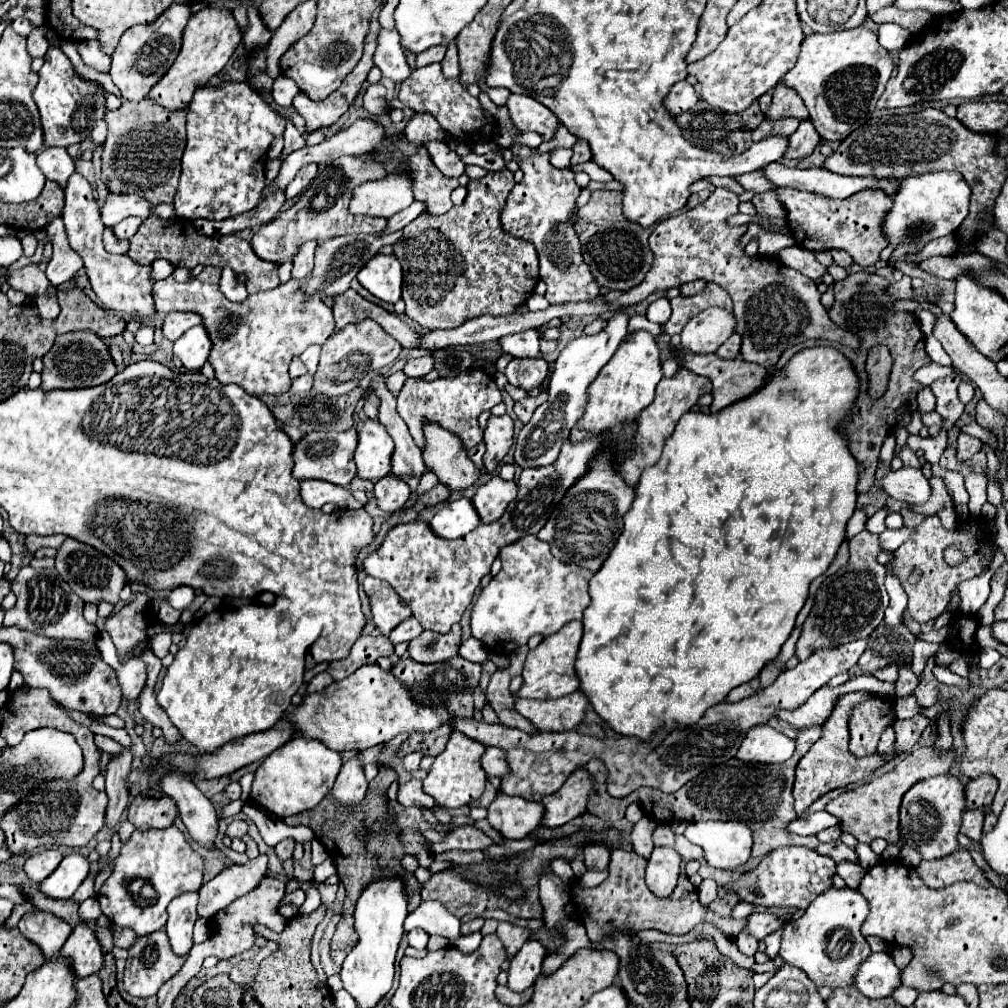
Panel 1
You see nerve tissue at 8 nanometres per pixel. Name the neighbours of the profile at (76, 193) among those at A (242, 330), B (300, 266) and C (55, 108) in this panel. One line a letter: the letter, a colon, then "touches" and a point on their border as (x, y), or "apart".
A: touches (153, 297)
B: apart
C: apart

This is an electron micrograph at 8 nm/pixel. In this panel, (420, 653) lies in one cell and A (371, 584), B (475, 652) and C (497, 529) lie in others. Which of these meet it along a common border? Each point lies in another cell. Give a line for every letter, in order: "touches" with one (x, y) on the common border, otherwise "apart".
A: apart
B: touches (457, 647)
C: touches (439, 632)

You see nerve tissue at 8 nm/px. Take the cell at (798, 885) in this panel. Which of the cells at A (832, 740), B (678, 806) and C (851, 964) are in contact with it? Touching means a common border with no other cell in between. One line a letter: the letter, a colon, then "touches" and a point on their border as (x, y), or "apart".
A: apart
B: touches (806, 848)
C: touches (817, 895)

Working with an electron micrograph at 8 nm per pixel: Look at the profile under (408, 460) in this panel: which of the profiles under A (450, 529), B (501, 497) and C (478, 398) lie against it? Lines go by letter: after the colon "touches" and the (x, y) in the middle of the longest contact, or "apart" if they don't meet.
A: apart
B: apart
C: touches (406, 425)

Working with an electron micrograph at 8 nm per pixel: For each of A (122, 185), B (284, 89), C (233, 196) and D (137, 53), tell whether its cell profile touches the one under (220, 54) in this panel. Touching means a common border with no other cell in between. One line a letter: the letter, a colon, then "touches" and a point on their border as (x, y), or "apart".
A: touches (163, 107)
B: apart
C: touches (193, 94)
D: touches (173, 61)

